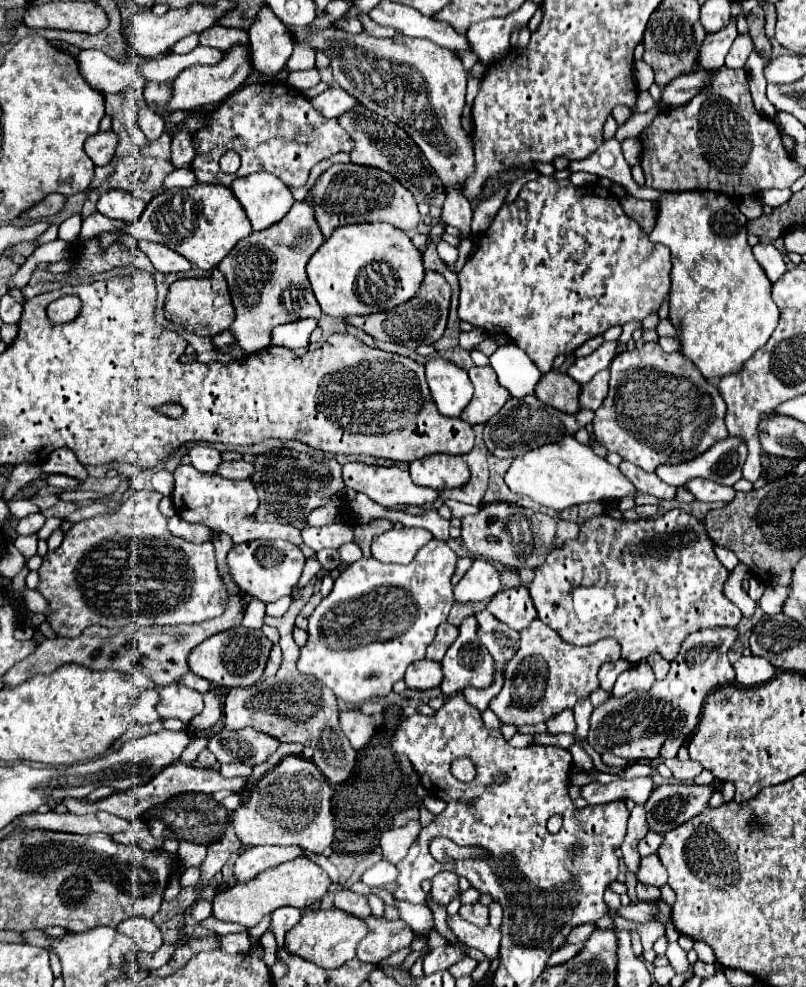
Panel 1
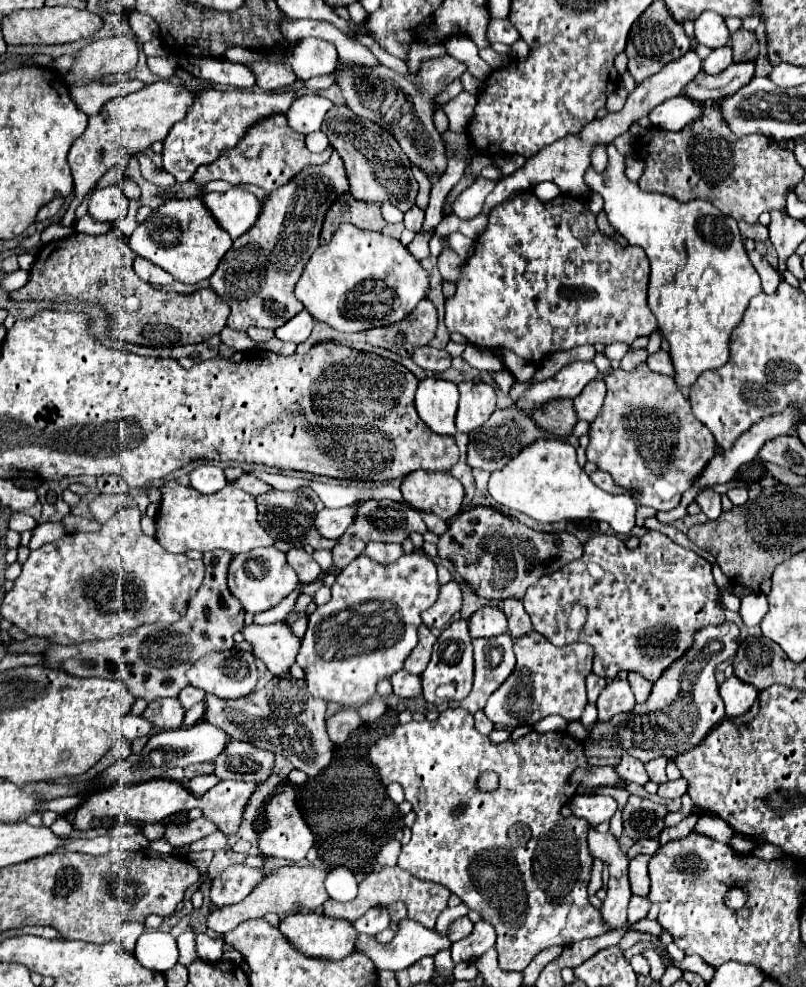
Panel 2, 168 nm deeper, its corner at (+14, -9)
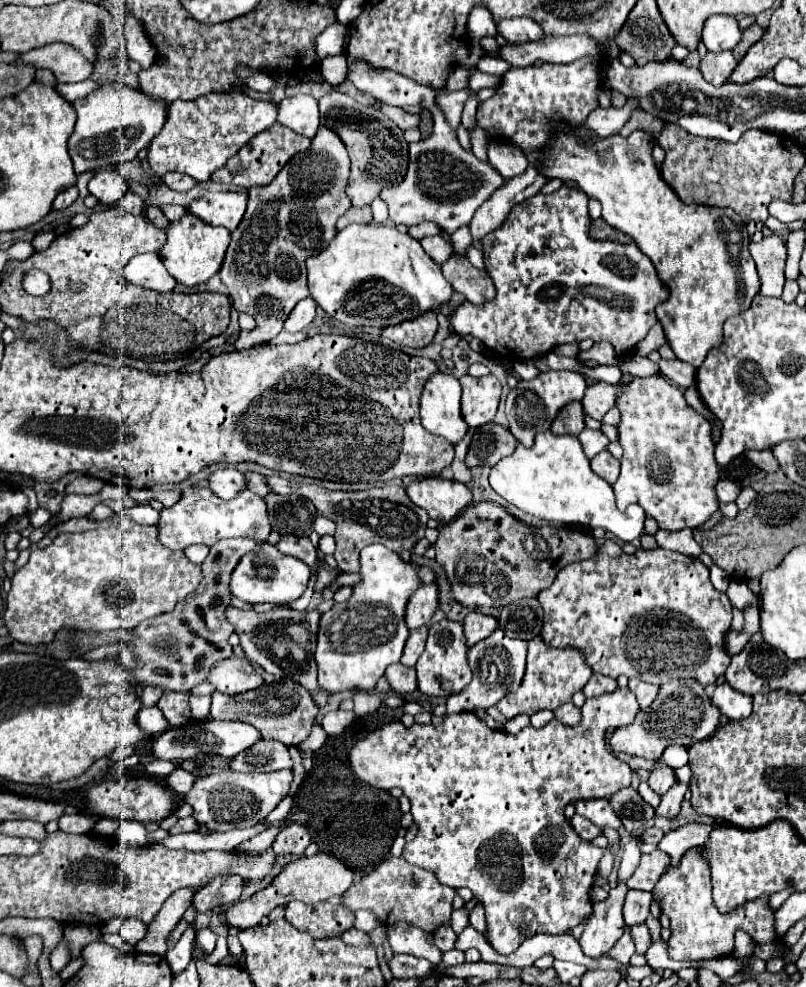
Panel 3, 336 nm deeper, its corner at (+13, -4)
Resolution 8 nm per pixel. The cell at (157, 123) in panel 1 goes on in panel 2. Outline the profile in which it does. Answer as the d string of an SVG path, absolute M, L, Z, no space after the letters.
M139 155L139 163L141 163L141 173L143 173L143 177L145 177L147 181L151 181L151 183L155 183L155 185L159 185L159 187L173 187L173 185L177 183L167 171L155 167L149 157Z

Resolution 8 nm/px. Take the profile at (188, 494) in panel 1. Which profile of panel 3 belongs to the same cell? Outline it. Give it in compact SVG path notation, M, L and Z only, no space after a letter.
M192 486L182 490L182 498L160 512L160 520L156 522L158 528L158 540L162 546L170 550L186 550L192 544L206 544L214 546L222 538L254 538L256 542L268 540L272 526L268 520L266 504L264 500L254 494L252 490L242 490L238 498L232 498L230 502L218 498L210 488Z

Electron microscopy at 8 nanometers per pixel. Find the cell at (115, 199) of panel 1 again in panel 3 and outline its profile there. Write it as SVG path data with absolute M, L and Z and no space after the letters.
M98 170L88 182L90 194L104 206L114 206L126 192L126 182L118 170Z

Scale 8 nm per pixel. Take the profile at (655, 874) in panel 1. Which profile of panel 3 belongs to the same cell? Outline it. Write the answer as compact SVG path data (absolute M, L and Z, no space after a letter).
M658 848L650 854L642 854L642 860L640 860L636 872L626 882L628 888L652 892L654 884L658 882L660 874L666 870L668 864L670 864L670 856Z

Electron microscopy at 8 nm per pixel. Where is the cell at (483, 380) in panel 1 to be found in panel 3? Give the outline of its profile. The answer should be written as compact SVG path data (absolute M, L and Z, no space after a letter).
M488 374L482 378L462 376L462 418L470 428L480 428L494 420L500 400L500 382Z

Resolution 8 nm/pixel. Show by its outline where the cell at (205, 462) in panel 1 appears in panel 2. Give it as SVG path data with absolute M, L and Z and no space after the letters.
M201 465L201 467L193 469L189 473L189 481L197 491L207 493L207 495L221 491L227 485L223 469L217 467L217 465Z

